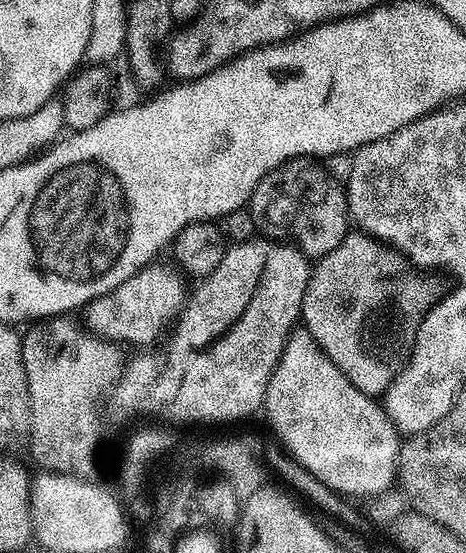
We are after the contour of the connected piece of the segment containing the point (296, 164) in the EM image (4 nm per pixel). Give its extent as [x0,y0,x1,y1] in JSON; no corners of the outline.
[250,157,350,259]

